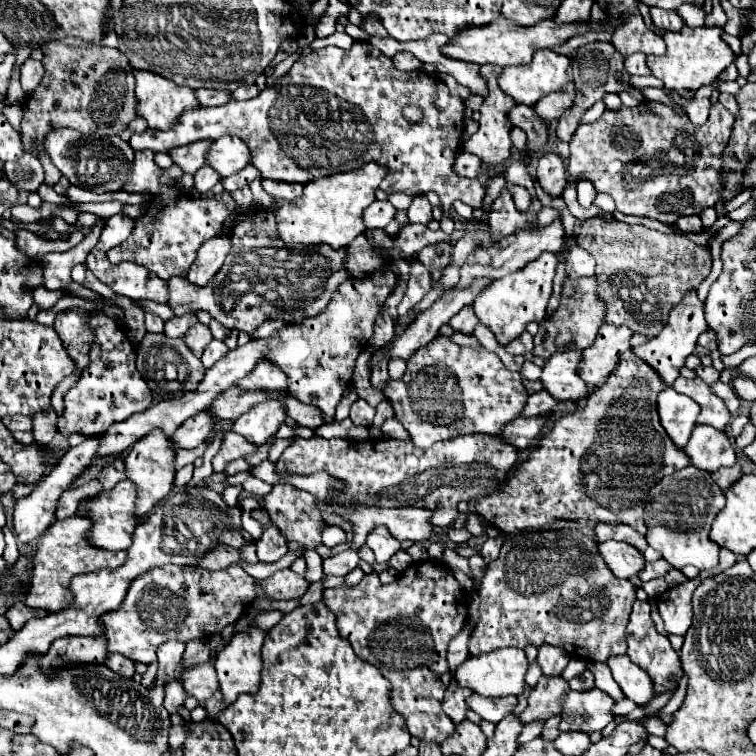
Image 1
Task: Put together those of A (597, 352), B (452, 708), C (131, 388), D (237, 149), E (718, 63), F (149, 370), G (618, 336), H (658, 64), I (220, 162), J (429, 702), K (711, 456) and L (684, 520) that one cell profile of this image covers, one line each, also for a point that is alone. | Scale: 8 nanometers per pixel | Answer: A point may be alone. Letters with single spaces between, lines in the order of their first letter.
A G
B
C
D I
E H
F
J
K
L

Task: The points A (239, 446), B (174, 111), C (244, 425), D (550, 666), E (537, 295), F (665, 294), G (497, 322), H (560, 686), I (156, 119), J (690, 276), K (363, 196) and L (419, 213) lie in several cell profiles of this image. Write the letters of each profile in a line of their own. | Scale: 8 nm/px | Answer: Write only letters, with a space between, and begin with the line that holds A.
A
B I
C
D
E G
F J
H
K
L

